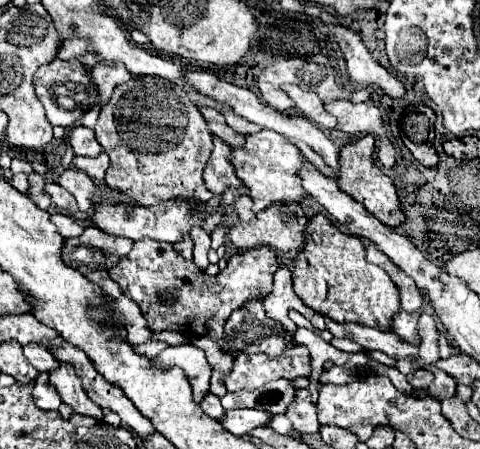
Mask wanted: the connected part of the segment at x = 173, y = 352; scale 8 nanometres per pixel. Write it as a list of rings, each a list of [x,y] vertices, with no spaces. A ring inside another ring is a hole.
[[[182,344],[182,346],[168,346],[166,350],[162,350],[156,358],[156,364],[162,366],[180,366],[194,390],[194,400],[200,404],[202,398],[206,396],[206,392],[210,392],[210,376],[212,376],[212,368],[206,360],[206,354],[196,348],[194,344]]]

